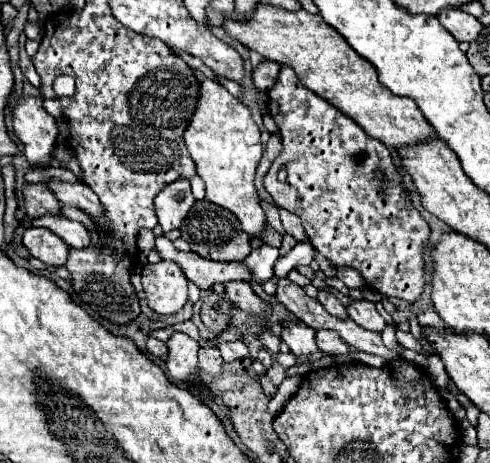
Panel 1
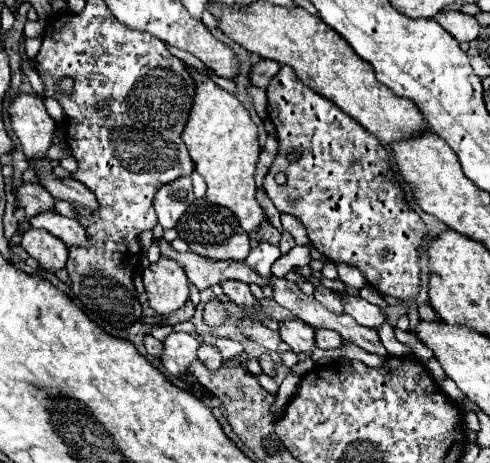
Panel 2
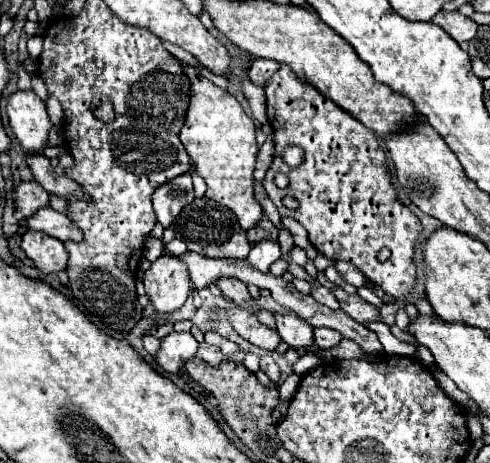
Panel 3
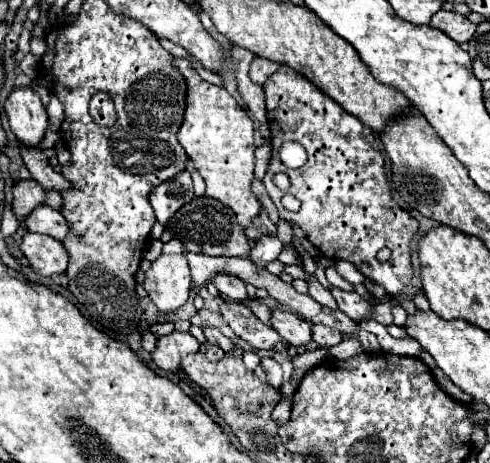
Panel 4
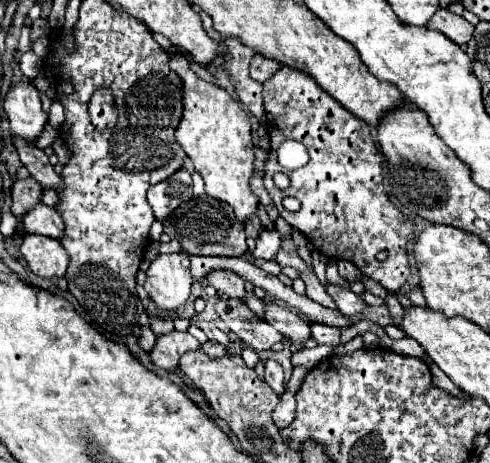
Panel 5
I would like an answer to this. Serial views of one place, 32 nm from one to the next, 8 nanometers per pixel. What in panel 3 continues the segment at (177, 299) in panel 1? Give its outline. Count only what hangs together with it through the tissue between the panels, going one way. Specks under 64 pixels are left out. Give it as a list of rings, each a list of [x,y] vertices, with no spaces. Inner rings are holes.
[[[160,256],[144,272],[144,288],[158,312],[174,312],[184,306],[190,294],[190,276],[176,256]]]

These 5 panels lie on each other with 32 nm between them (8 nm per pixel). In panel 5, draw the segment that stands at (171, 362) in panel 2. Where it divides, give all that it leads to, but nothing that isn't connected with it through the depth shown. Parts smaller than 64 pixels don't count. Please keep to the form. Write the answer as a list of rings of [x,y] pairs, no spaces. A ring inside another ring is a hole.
[[[174,330],[170,334],[158,336],[156,346],[150,352],[150,358],[162,370],[176,370],[180,356],[184,352],[190,352],[190,350],[196,350],[196,348],[200,348],[200,342],[194,336],[190,336],[188,332]]]

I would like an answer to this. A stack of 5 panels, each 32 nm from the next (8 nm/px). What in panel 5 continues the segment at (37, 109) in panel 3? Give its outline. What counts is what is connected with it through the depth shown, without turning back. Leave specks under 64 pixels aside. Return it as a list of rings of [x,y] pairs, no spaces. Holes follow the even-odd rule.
[[[14,84],[4,100],[4,112],[10,120],[10,130],[34,144],[48,124],[42,110],[40,94],[32,84]]]

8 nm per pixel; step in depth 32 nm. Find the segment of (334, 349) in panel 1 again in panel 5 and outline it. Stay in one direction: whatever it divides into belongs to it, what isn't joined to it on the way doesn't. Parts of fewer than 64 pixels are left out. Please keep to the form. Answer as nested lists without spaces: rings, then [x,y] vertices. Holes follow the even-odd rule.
[[[312,322],[312,338],[318,344],[328,344],[328,346],[338,346],[340,344],[340,330],[326,326],[326,324],[314,324]]]

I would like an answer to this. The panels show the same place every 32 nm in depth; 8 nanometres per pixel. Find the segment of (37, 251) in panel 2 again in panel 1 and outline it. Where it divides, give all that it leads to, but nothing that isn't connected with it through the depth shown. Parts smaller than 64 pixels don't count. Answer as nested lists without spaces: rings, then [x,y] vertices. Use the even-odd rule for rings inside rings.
[[[36,226],[26,228],[22,244],[30,250],[34,258],[56,268],[66,264],[70,252],[70,246],[64,244],[64,240],[60,240],[60,236],[56,236],[54,232],[48,232],[48,228],[36,228]]]

